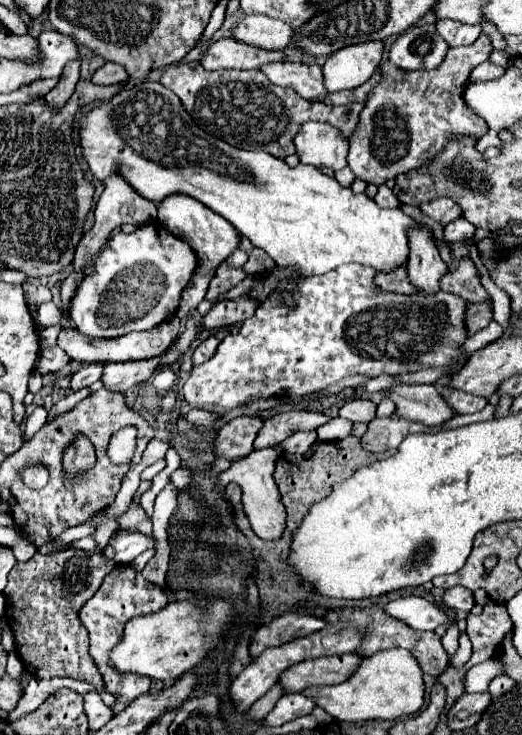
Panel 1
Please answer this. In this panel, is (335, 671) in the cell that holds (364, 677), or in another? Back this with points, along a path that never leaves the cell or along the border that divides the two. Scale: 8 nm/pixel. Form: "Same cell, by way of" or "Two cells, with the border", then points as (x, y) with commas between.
Two cells, with the border (302, 692), (306, 687), (320, 685), (335, 685), (347, 681), (360, 668), (360, 665), (362, 664), (362, 661), (365, 658)

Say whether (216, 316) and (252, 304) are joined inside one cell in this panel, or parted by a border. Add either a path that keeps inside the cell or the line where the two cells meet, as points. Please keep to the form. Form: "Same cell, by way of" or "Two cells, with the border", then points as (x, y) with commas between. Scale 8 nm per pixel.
Same cell, by way of (231, 318), (239, 311), (246, 304)

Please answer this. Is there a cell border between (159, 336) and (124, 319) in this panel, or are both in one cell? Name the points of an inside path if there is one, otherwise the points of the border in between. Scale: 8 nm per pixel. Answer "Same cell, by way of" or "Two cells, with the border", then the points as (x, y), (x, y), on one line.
Two cells, with the border (75, 328), (80, 333), (93, 338), (114, 338), (129, 332), (145, 331), (149, 328), (160, 326), (162, 323), (168, 322), (173, 316), (176, 316)

